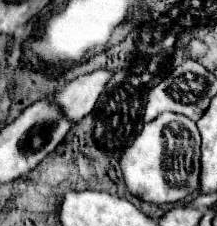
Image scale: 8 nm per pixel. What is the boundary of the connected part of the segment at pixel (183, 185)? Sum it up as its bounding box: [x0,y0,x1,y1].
[120,114,200,208]

